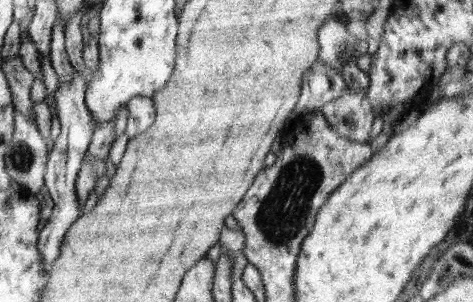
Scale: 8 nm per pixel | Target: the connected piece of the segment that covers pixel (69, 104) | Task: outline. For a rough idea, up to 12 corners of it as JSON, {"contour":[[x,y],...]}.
{"contour":[[86,79],[54,95],[60,135],[44,171],[55,207],[37,240],[48,275],[80,217],[75,182],[95,131]]}

